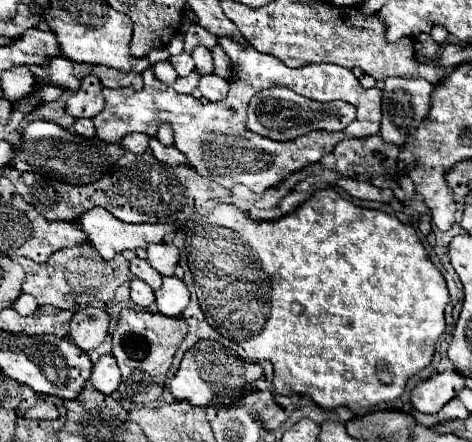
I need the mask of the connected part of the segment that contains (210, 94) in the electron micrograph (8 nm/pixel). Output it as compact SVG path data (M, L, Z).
M210 73L210 75L202 75L200 83L198 83L198 89L202 93L204 99L208 101L222 101L226 95L228 95L228 81L218 77L216 73Z

